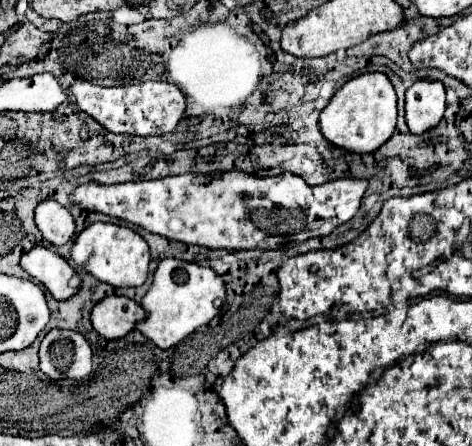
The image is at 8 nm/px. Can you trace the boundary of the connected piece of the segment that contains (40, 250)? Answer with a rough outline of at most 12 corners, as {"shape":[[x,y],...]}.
{"shape":[[44,245],[20,255],[20,267],[58,301],[72,297],[76,275]]}

